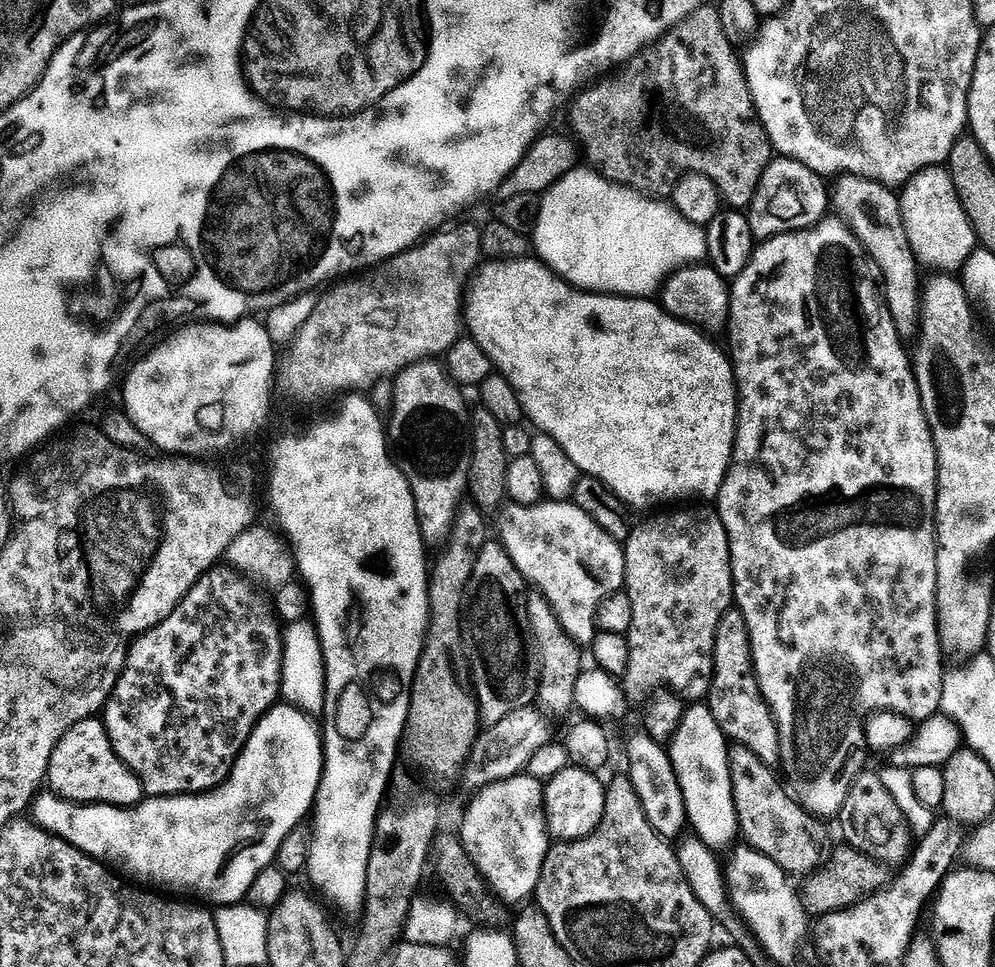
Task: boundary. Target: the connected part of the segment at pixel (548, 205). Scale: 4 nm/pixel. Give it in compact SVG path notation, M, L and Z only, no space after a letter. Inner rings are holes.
M583 167L568 172L539 197L534 252L557 276L585 290L648 298L661 291L666 277L677 266L685 262L700 262L707 257L707 231L699 224L686 222L671 203L615 184L599 172Z

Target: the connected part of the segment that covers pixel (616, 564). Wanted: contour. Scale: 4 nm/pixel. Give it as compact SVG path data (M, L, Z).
M512 502L507 506L509 508L500 516L499 543L504 545L514 566L518 566L529 585L540 592L546 602L550 602L558 622L562 622L562 630L570 634L575 644L591 646L598 635L598 606L602 606L607 596L624 588L624 550L621 541L610 538L610 534L606 534L606 530L602 530L598 522L594 522L578 505L571 502Z

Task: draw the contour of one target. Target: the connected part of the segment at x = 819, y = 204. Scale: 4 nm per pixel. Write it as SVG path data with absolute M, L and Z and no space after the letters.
M781 155L773 158L747 213L753 237L763 242L780 235L786 226L813 228L825 219L827 212L824 211L830 208L830 188L820 180L823 180L821 173L810 170L801 160Z

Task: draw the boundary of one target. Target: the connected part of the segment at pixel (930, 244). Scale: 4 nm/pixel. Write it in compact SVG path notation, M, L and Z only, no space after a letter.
M944 166L924 168L903 185L899 193L900 209L912 251L921 261L940 268L963 269L964 263L977 251L975 226L963 208L949 169Z

